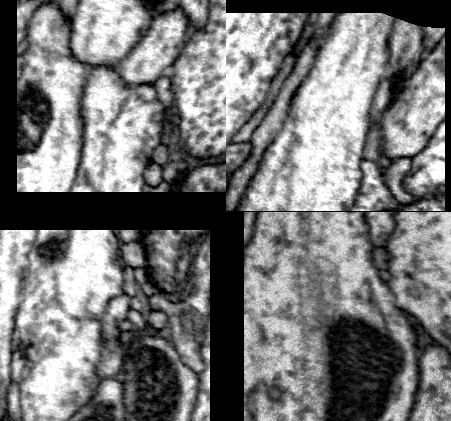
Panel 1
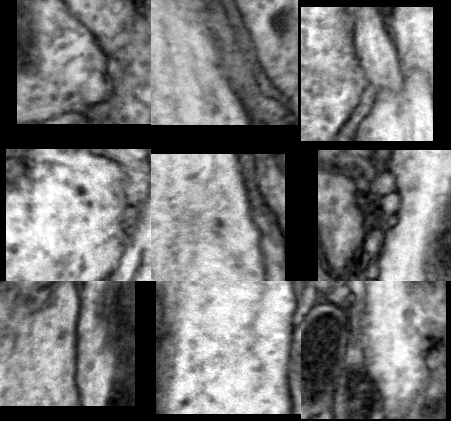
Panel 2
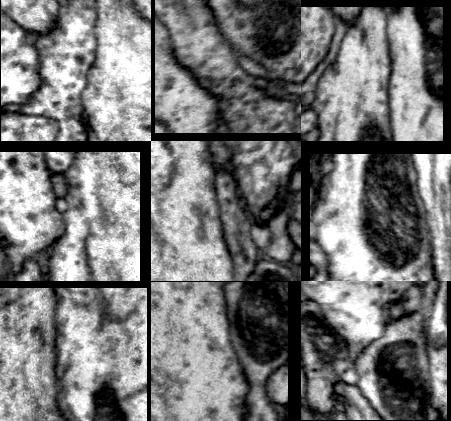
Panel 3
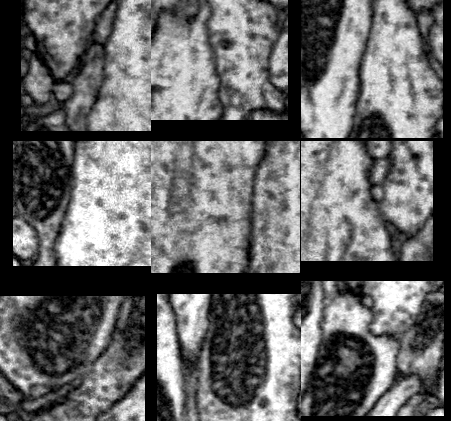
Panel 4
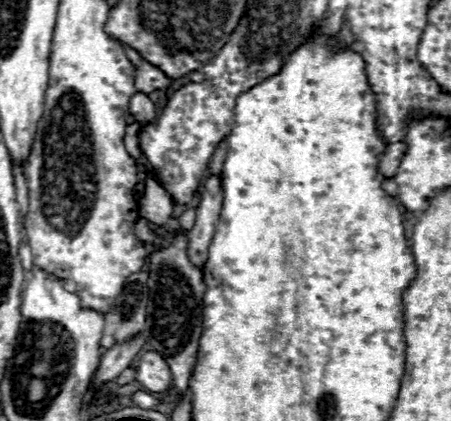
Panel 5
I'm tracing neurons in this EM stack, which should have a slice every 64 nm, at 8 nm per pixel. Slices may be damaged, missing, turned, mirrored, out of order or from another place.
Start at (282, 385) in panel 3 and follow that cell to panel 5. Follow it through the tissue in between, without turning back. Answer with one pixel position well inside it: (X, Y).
(153, 373)

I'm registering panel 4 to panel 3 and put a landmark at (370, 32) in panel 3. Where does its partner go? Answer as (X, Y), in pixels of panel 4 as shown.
(388, 33)

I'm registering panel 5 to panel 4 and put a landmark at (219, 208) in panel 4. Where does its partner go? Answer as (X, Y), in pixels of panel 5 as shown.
(363, 326)

